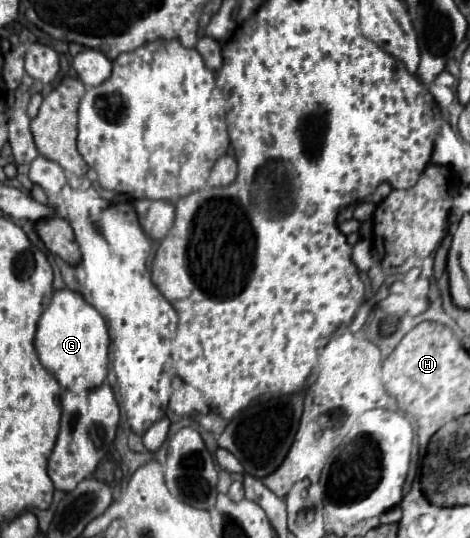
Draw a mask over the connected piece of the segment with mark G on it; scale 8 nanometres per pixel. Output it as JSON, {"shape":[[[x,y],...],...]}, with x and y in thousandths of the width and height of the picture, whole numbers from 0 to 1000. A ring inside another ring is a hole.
{"shape":[[[147,535],[117,539],[109,565],[87,584],[74,621],[74,647],[87,677],[109,688],[134,721],[155,729],[202,721],[219,714],[228,699],[228,658],[232,658],[232,617],[219,587],[181,561],[168,543]]]}

